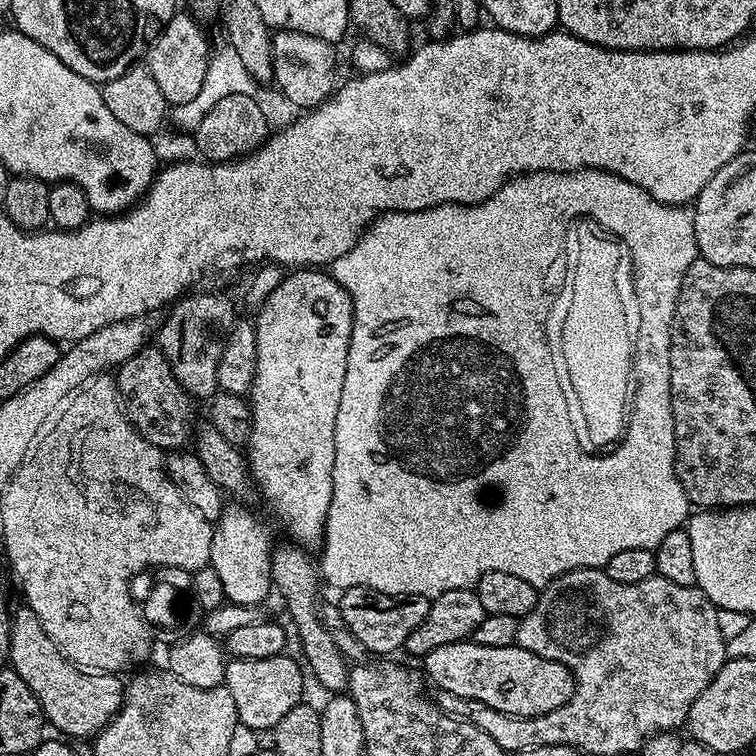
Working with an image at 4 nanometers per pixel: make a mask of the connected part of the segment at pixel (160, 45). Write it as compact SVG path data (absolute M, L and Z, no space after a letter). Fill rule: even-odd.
M184 10L177 11L151 37L146 49L146 63L150 74L154 74L154 83L162 89L162 98L166 98L169 106L191 102L206 79L210 43L208 44L208 36L200 29L199 23L201 21L195 15Z

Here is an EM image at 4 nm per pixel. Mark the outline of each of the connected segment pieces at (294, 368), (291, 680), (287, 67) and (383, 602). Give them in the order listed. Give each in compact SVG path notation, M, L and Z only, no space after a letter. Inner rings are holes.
M296 270L288 274L278 285L263 306L255 313L254 327L256 329L256 373L250 389L250 407L252 409L252 433L246 445L246 459L251 479L260 487L262 495L268 499L272 512L284 523L291 539L305 549L319 549L324 542L324 527L330 510L332 497L332 475L334 474L334 422L338 422L338 402L342 402L342 382L346 382L346 358L350 354L350 334L352 333L352 299L350 294L332 275L324 270Z
M281 654L274 658L232 658L228 660L222 687L234 697L236 719L261 734L276 728L294 706L305 699L306 672L295 655Z
M273 31L272 34L272 80L280 92L296 110L318 108L332 95L337 87L336 52L331 43L301 32Z
M345 588L340 600L340 616L343 627L352 631L354 638L362 642L362 646L369 652L400 652L406 638L422 626L422 618L426 618L428 605L427 596L391 596L375 592L373 588Z

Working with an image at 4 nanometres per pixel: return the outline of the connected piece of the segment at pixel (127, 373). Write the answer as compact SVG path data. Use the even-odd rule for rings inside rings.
M145 346L138 350L128 361L115 369L114 379L120 390L123 407L128 421L161 450L180 450L189 443L192 424L193 397L181 388L170 370L170 362L160 353L159 347ZM192 424L192 425L191 425ZM188 427L189 432L188 432Z

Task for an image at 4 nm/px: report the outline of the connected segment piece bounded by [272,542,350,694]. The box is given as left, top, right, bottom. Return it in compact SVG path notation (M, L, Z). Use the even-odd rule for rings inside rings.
M288 542L285 548L277 547L272 553L272 584L280 591L284 604L288 607L288 616L296 627L296 636L300 639L300 652L307 671L325 688L325 693L340 694L347 689L349 661L341 652L338 642L334 642L332 628L320 621L320 612L316 609L316 580L318 584L318 564L308 556L303 547Z

